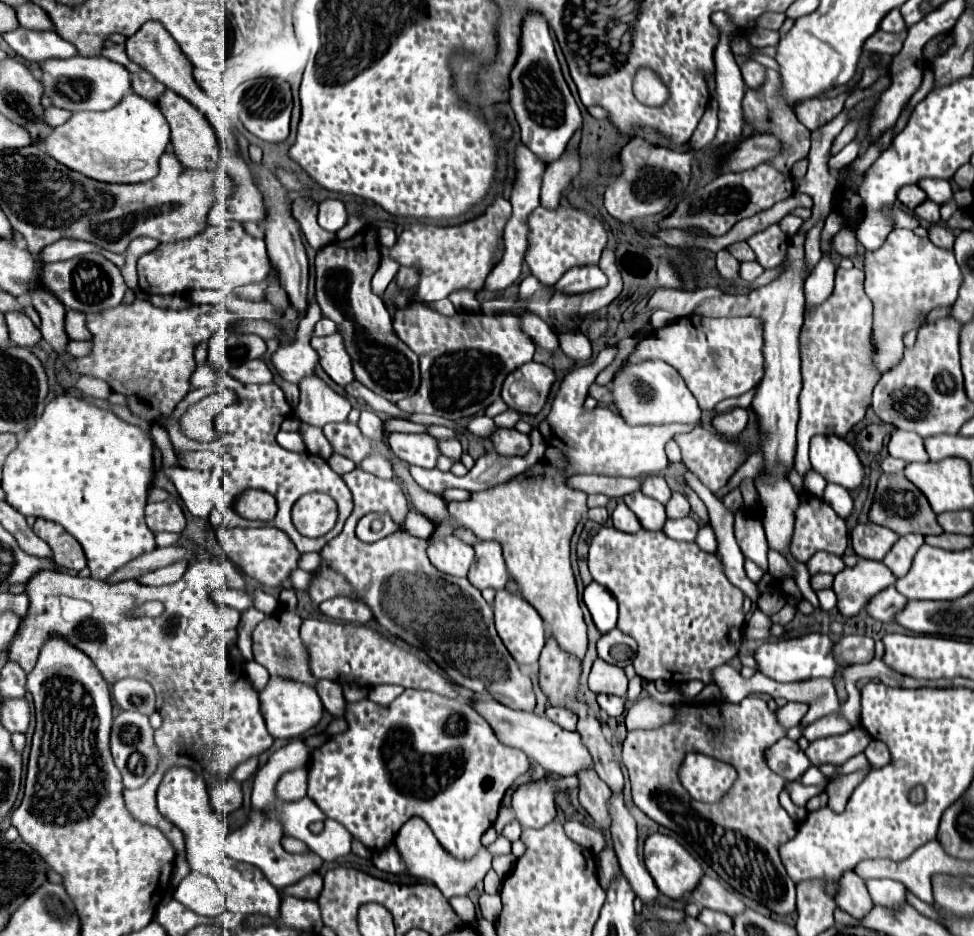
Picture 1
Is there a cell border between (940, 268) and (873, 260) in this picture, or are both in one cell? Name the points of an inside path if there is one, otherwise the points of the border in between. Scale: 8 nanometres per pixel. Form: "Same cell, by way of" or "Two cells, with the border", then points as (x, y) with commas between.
Same cell, by way of (917, 276)

